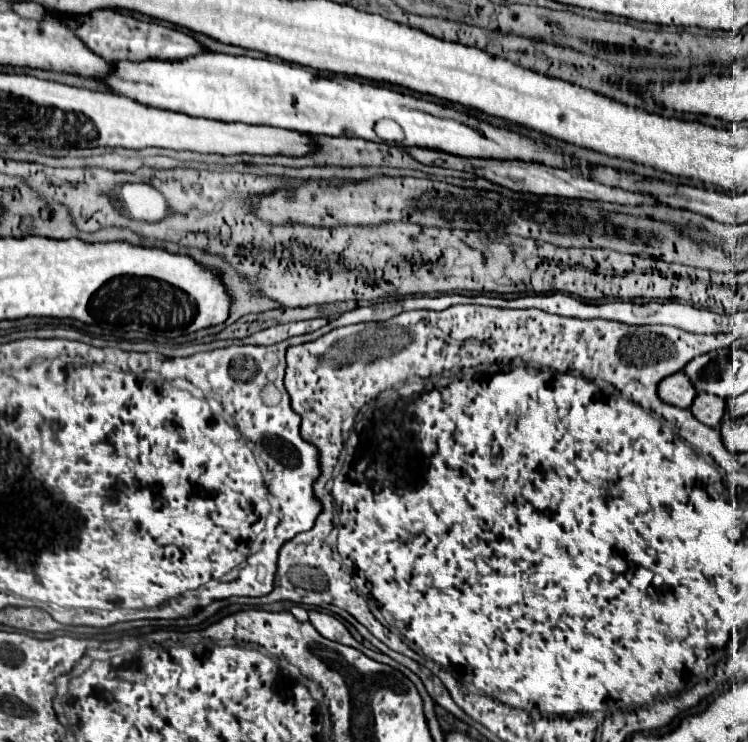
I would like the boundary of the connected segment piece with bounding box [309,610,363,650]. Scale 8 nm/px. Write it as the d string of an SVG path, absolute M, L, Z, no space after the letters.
M311 610L309 612L309 622L313 624L315 630L319 630L319 634L323 638L329 638L333 642L339 642L339 644L345 644L345 646L351 646L351 648L357 648L361 650L363 646L347 632L347 628L333 616L325 614L325 612L317 612L317 610Z

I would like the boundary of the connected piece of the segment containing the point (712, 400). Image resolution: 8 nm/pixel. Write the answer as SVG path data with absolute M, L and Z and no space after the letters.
M697 394L693 404L691 404L691 414L703 422L705 426L711 426L711 428L717 428L727 412L727 404L725 400L721 400L719 396L711 396L711 394Z

